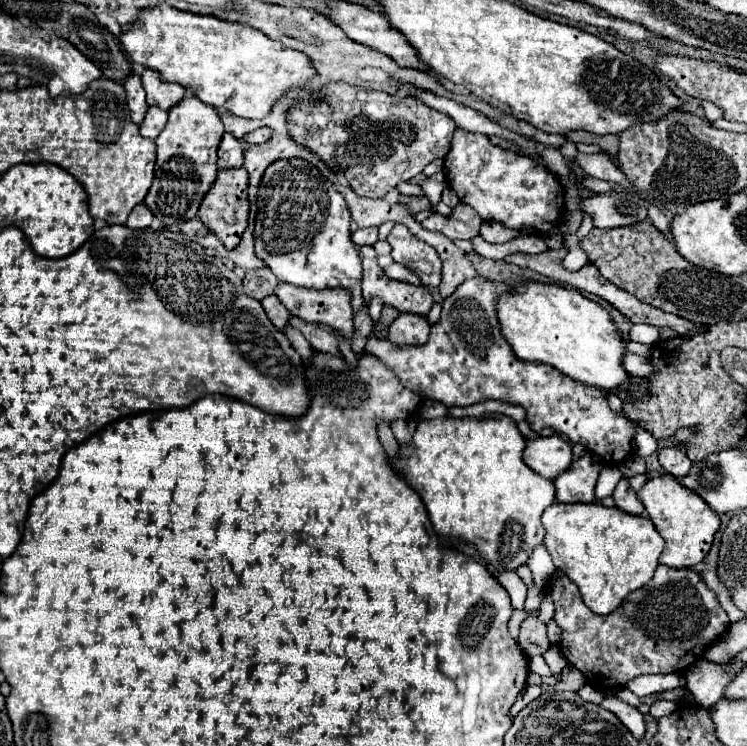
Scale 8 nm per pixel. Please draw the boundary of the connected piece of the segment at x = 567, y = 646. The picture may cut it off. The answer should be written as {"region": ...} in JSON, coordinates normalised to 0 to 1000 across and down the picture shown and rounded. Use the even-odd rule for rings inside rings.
{"region":[[[881,759],[876,767],[876,775],[867,780],[867,788],[859,786],[859,788],[849,791],[833,807],[833,818],[827,812],[827,818],[822,818],[819,823],[811,823],[811,826],[795,823],[779,807],[774,788],[768,786],[768,780],[763,780],[763,775],[758,769],[750,769],[742,777],[736,777],[736,796],[739,796],[742,812],[744,812],[742,831],[752,842],[752,858],[747,863],[752,879],[784,906],[784,917],[795,920],[803,928],[811,928],[819,922],[833,922],[833,920],[838,920],[841,912],[859,906],[859,903],[884,903],[884,901],[894,903],[894,901],[905,901],[905,895],[926,893],[932,887],[932,882],[937,882],[950,869],[950,863],[964,850],[969,850],[969,845],[977,839],[975,823],[964,812],[959,796],[940,780],[940,775],[929,764],[921,764],[921,761],[905,764],[905,761],[894,761],[894,759]],[[862,885],[867,887],[867,893],[873,898],[862,898]]]}

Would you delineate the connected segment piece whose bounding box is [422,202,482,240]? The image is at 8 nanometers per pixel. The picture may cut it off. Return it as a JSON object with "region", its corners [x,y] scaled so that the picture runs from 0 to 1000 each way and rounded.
{"region":[[[613,273],[602,290],[592,290],[592,287],[578,287],[573,290],[565,303],[570,308],[581,308],[581,311],[592,311],[594,316],[600,316],[602,322],[610,319],[632,319],[640,314],[643,303],[645,303],[645,292],[640,292],[637,282],[632,282],[624,273]]]}

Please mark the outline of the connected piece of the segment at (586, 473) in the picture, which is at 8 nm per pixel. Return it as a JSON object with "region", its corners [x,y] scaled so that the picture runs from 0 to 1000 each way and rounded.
{"region":[[[784,609],[763,622],[763,627],[742,641],[747,673],[795,673],[795,654],[803,635],[803,617]]]}

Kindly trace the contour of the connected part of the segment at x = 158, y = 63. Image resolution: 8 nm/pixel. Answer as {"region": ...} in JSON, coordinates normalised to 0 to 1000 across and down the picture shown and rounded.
{"region":[[[225,5],[195,11],[179,35],[161,43],[158,54],[177,83],[212,97],[217,110],[244,113],[273,139],[304,142],[308,151],[328,158],[359,155],[378,123],[404,118],[420,102],[415,80],[404,70],[383,64],[335,35],[244,16]]]}

